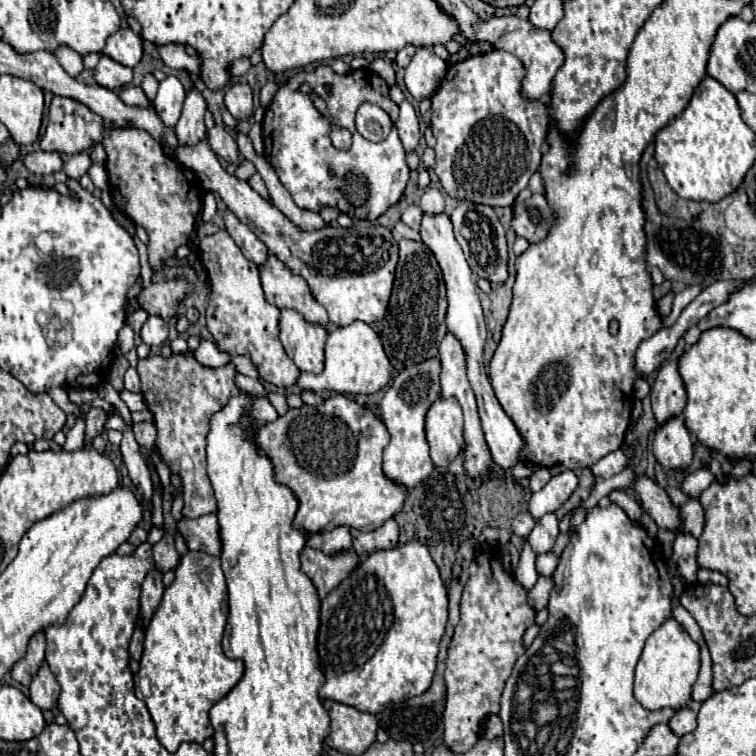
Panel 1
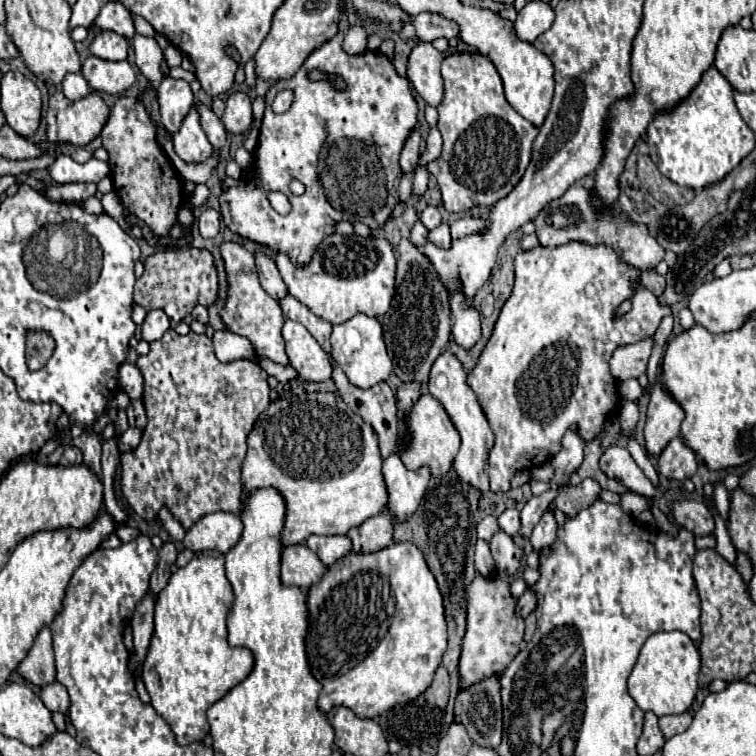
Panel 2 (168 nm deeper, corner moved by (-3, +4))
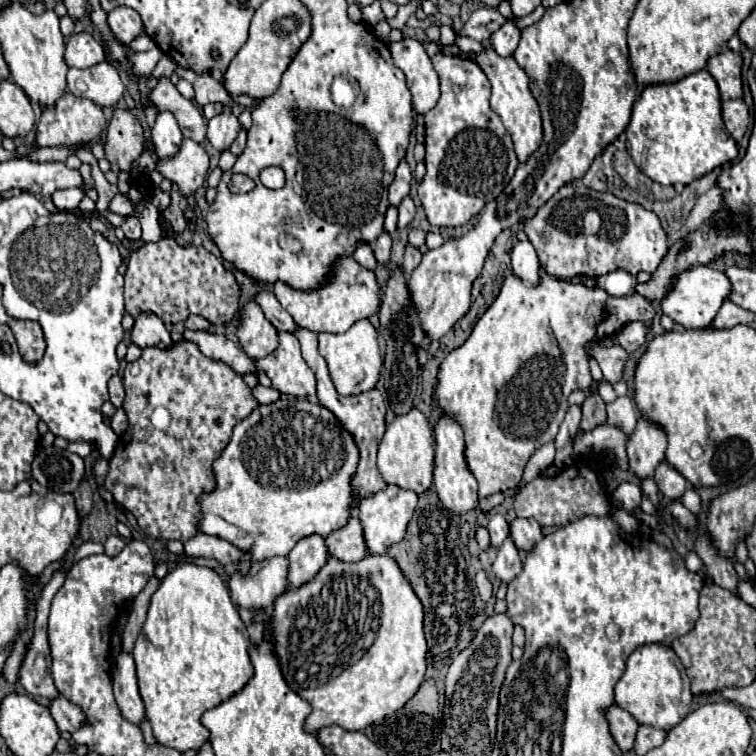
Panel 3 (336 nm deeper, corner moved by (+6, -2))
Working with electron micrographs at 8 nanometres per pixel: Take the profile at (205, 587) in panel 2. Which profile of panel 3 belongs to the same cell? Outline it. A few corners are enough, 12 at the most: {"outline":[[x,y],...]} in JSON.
{"outline":[[214,569],[160,581],[132,651],[160,745],[202,747],[202,713],[254,675]]}

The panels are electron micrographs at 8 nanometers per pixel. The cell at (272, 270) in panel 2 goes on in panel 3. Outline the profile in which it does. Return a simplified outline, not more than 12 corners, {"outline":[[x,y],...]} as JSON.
{"outline":[[262,291],[256,303],[278,331],[296,331],[290,313],[274,293]]}

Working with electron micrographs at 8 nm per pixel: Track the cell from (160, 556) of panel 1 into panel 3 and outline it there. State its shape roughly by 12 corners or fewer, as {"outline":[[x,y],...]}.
{"outline":[[152,577],[134,599],[124,633],[122,651],[132,653],[146,619],[152,593],[160,579]]}

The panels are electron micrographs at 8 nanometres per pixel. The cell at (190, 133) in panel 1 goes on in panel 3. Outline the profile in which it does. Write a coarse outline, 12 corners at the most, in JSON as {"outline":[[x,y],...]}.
{"outline":[[184,139],[178,155],[156,169],[190,197],[208,175],[208,155]]}

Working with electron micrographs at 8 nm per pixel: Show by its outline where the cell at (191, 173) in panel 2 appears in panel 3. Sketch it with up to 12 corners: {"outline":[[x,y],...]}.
{"outline":[[158,47],[132,55],[132,67],[140,77],[150,75],[162,57]]}

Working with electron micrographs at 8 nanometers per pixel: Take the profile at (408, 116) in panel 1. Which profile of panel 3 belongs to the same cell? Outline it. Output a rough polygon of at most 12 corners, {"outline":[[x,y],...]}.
{"outline":[[402,159],[388,191],[390,205],[398,207],[410,193],[412,173]]}

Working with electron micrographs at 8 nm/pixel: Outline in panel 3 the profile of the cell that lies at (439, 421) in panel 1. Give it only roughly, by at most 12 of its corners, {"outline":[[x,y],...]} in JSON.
{"outline":[[412,409],[378,447],[388,485],[424,493],[434,475],[434,437]]}

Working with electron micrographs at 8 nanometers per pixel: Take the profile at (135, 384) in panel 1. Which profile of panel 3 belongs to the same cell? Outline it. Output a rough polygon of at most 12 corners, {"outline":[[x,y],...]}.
{"outline":[[118,375],[108,381],[108,395],[116,409],[124,401],[124,385]]}

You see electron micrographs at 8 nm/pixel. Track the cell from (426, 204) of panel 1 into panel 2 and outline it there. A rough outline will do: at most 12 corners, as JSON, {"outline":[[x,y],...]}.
{"outline":[[427,205],[421,221],[427,229],[441,225],[441,213],[435,205]]}

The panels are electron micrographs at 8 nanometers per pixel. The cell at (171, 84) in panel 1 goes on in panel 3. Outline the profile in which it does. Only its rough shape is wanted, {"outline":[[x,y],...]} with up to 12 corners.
{"outline":[[162,111],[152,127],[158,159],[172,159],[182,131],[172,113]]}

